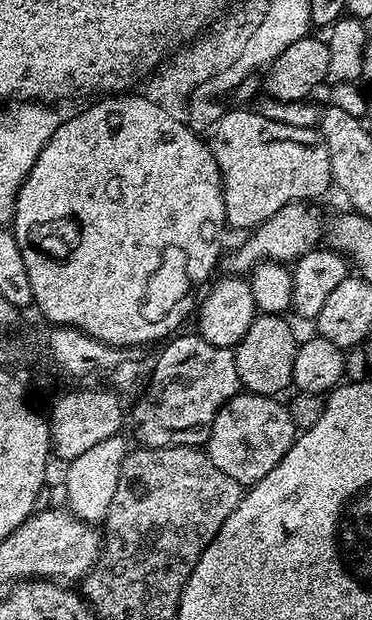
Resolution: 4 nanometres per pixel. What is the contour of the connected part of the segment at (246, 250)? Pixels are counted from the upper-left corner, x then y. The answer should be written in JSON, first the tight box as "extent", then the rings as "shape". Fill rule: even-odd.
{"extent":[225,202,325,277],"shape":[[[310,202],[290,203],[285,205],[273,217],[259,224],[250,232],[251,235],[236,251],[226,252],[225,267],[232,276],[243,277],[259,263],[274,259],[277,263],[290,264],[300,259],[305,253],[316,250],[325,235],[325,219],[319,216],[319,211]]]}

